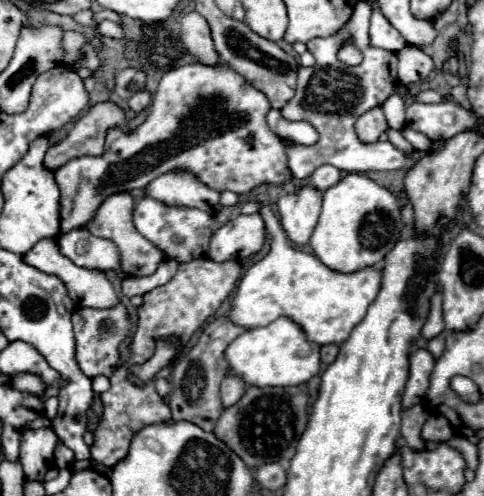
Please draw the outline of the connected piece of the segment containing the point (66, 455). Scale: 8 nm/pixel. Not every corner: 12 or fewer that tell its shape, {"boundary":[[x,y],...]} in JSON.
{"boundary":[[64,444],[56,446],[54,460],[58,468],[70,468],[72,454]]}

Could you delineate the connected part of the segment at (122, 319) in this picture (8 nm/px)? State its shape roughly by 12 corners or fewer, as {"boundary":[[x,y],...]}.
{"boundary":[[122,304],[72,314],[76,360],[112,376],[130,332]]}

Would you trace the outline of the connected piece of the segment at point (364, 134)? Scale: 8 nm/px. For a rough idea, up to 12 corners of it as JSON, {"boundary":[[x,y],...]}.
{"boundary":[[372,108],[356,120],[362,142],[376,142],[388,128],[382,108]]}

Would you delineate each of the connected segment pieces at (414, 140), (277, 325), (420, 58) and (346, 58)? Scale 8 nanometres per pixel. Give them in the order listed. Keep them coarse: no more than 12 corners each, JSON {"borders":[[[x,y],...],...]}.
{"borders":[[[402,128],[404,136],[416,150],[428,150],[428,136]],[[290,318],[240,334],[224,350],[246,386],[298,386],[320,346]],[[414,46],[398,52],[398,78],[414,84],[428,78],[432,58]],[[344,44],[340,60],[348,66],[362,62],[362,54],[354,44]]]}

